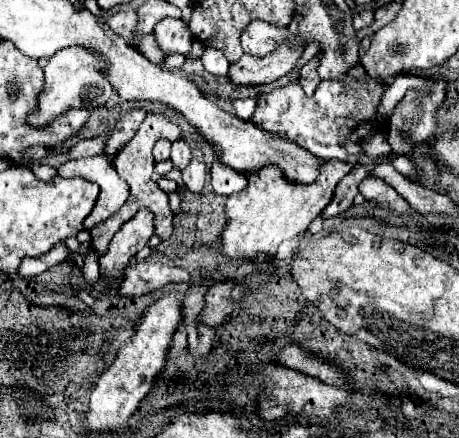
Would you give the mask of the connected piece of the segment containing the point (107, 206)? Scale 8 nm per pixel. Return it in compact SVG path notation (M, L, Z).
M104 156L64 162L58 168L58 174L62 178L82 176L100 186L100 196L98 196L96 208L90 212L88 220L84 222L86 230L90 230L96 224L114 216L122 208L122 204L128 200L128 184L124 184L124 180L120 180L120 176L114 170L114 164L110 160L106 160Z

